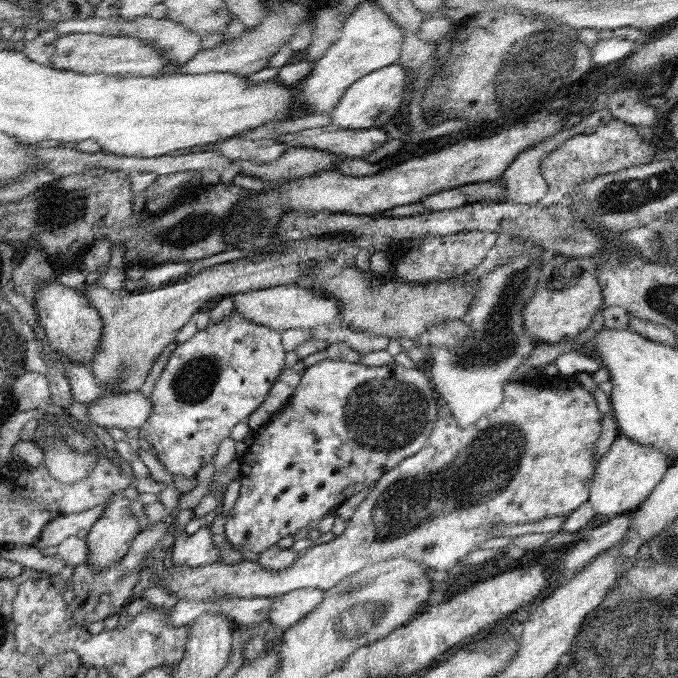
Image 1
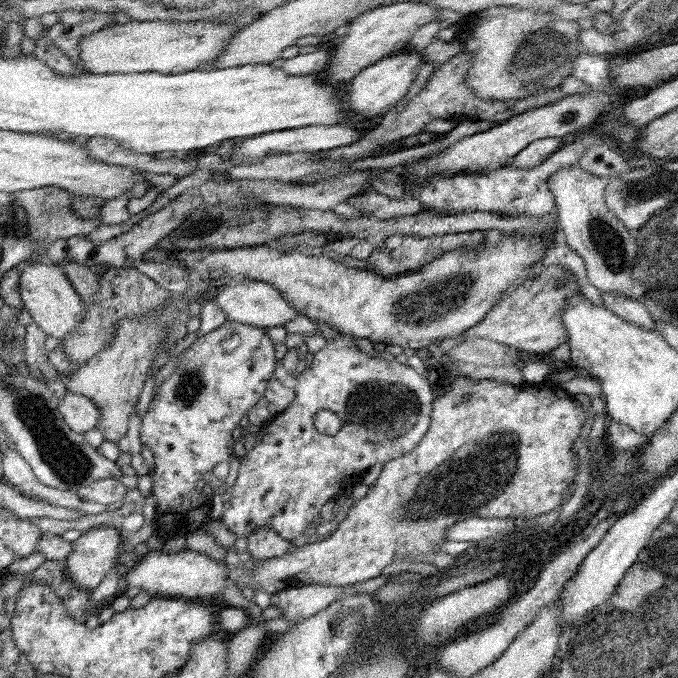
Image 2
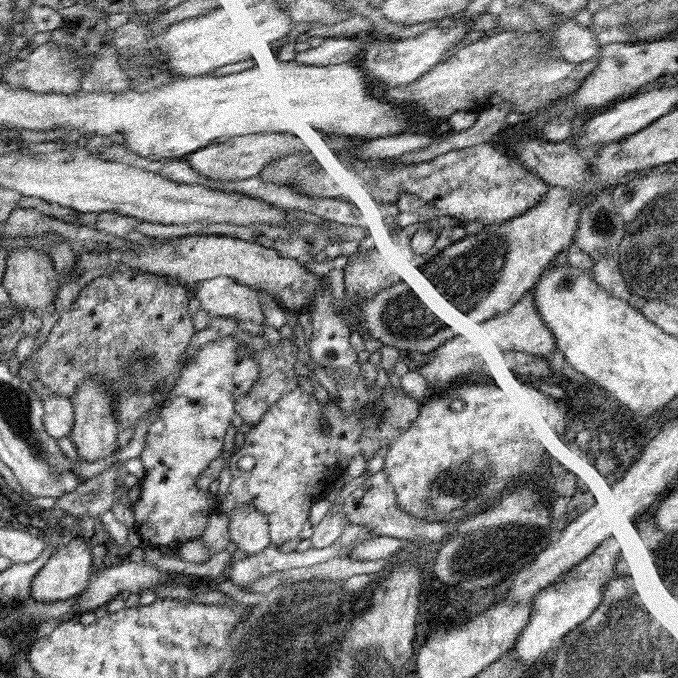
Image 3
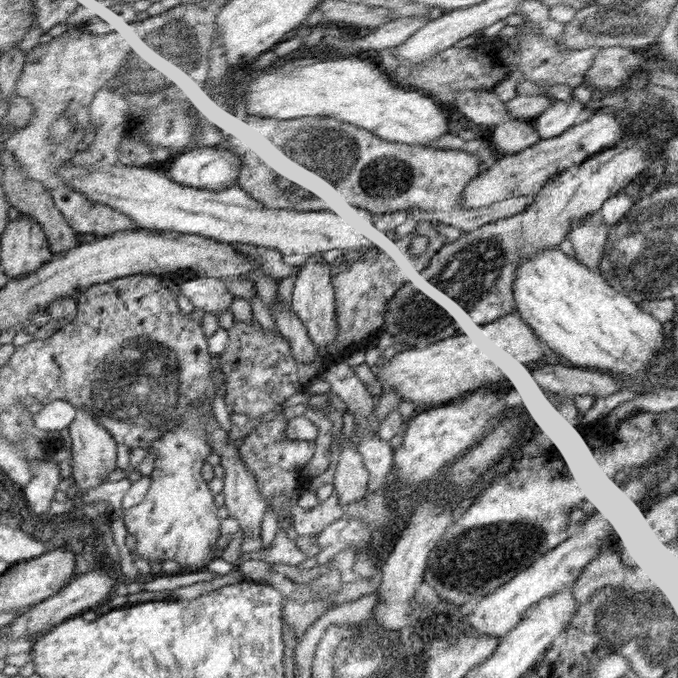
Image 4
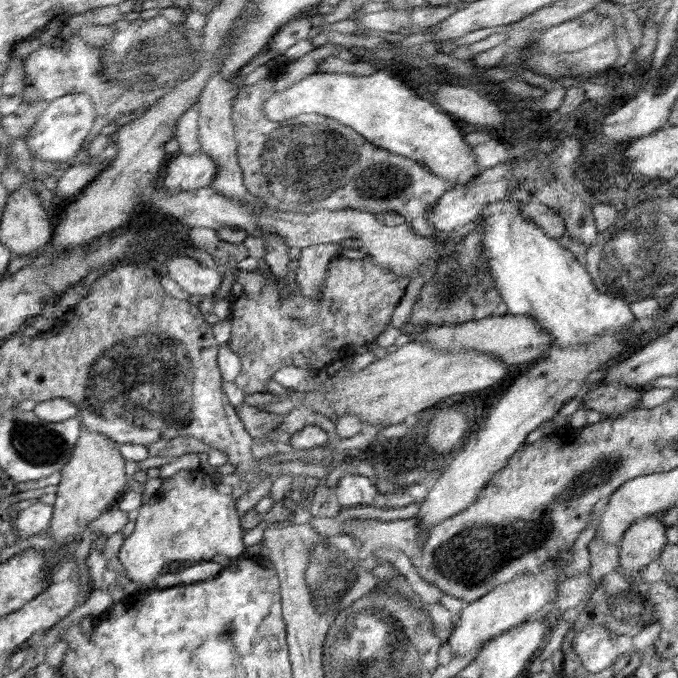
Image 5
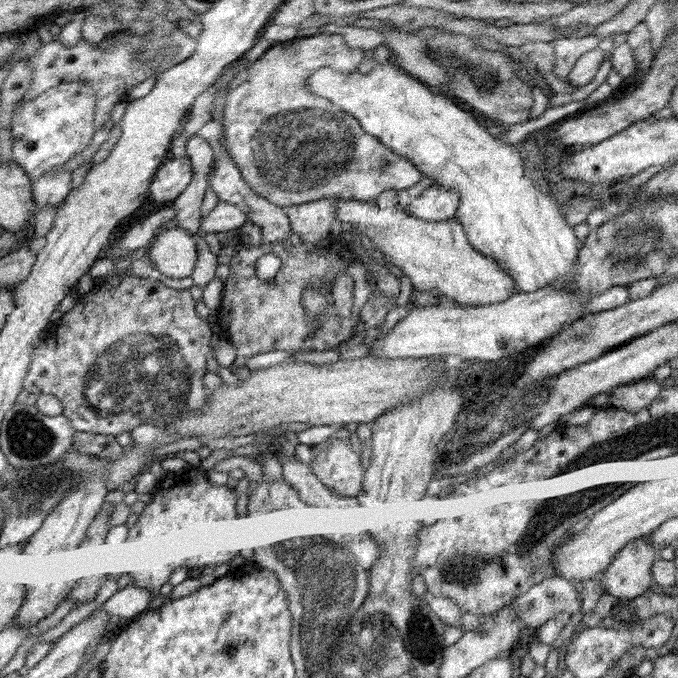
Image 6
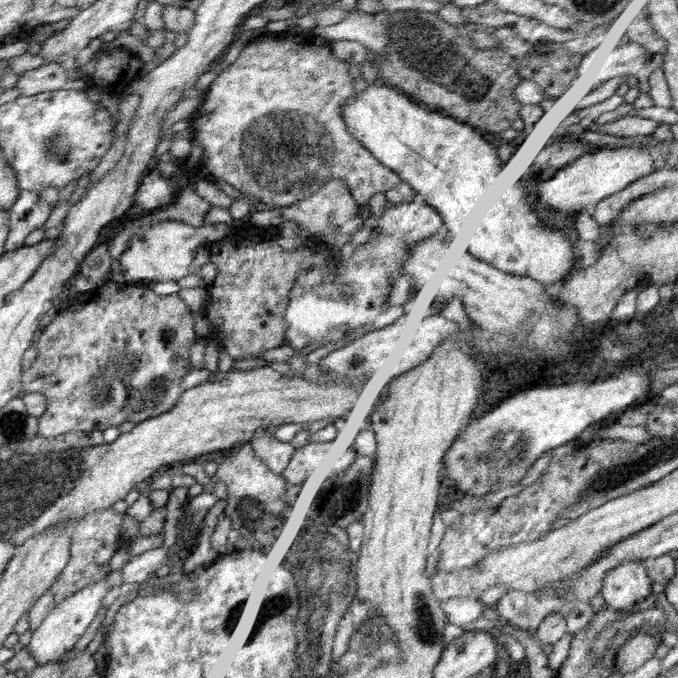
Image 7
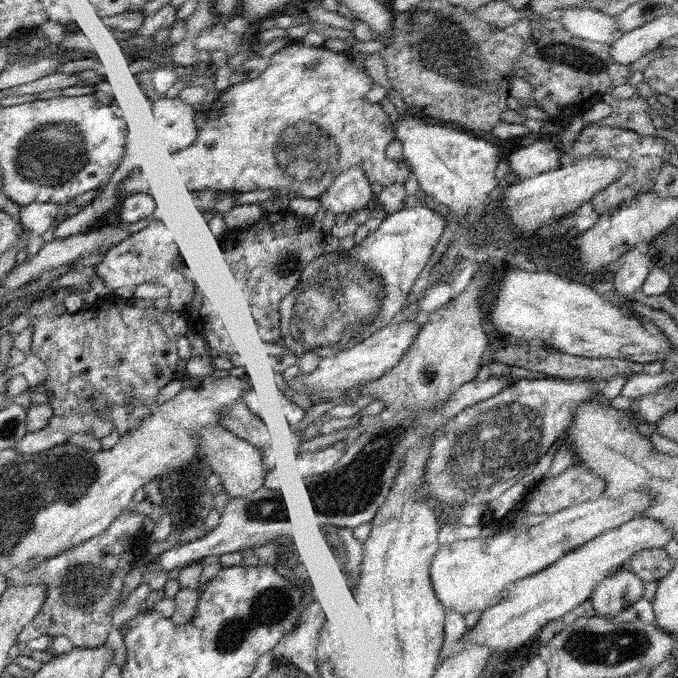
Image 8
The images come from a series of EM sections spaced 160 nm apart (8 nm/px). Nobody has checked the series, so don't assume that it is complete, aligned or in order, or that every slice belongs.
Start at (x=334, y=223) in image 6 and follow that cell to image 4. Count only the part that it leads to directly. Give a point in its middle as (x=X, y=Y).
(x=314, y=303)

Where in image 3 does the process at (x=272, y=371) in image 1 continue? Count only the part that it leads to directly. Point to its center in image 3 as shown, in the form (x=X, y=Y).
(x=188, y=434)

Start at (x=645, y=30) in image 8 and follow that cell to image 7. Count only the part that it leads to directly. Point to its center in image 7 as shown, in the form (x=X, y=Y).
(x=628, y=60)

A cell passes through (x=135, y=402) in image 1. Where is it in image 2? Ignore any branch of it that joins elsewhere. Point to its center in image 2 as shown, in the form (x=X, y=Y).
(x=82, y=416)

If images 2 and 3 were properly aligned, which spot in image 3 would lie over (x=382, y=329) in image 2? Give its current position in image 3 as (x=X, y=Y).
(x=376, y=333)

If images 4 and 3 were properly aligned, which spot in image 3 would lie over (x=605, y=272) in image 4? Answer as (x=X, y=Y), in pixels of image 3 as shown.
(x=606, y=272)

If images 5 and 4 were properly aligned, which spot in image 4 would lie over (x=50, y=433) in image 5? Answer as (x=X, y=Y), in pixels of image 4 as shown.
(x=46, y=437)

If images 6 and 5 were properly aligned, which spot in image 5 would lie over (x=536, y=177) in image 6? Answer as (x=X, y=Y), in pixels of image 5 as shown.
(x=538, y=189)

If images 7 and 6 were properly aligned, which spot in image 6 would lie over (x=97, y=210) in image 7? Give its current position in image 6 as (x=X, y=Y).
(x=102, y=206)

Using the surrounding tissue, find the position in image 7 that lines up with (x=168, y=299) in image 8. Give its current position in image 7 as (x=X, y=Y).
(x=175, y=288)

